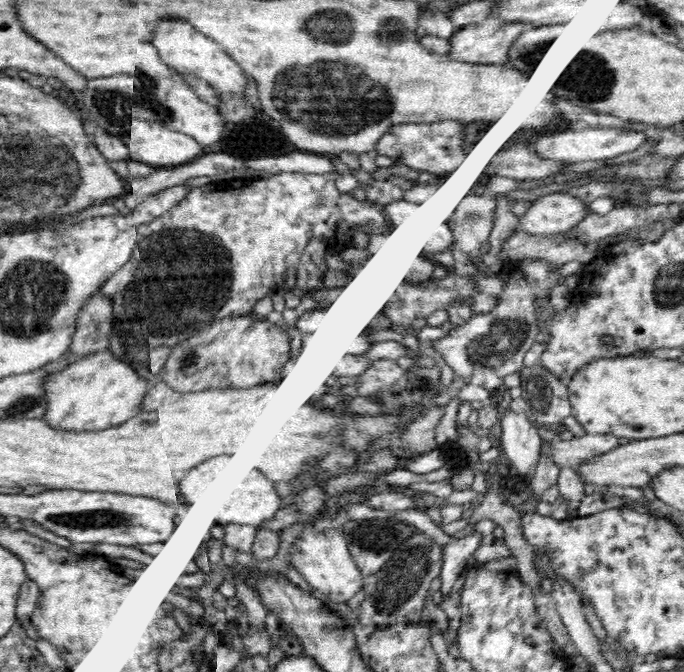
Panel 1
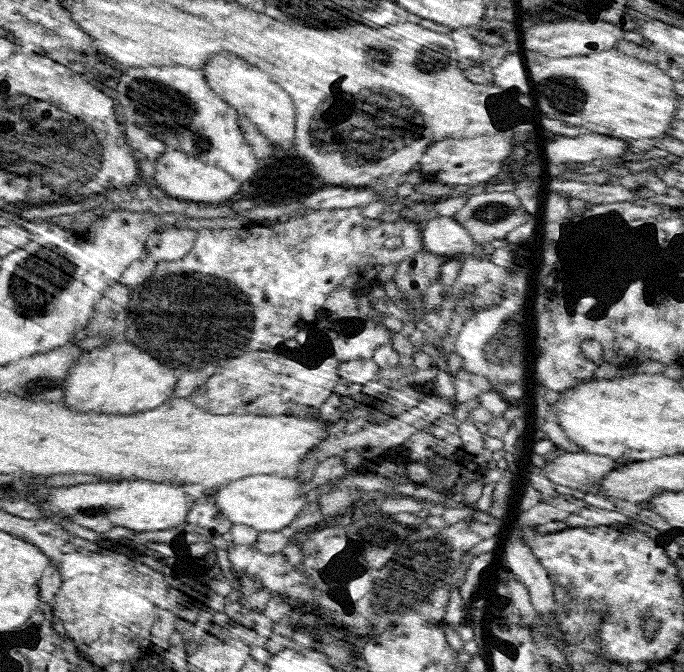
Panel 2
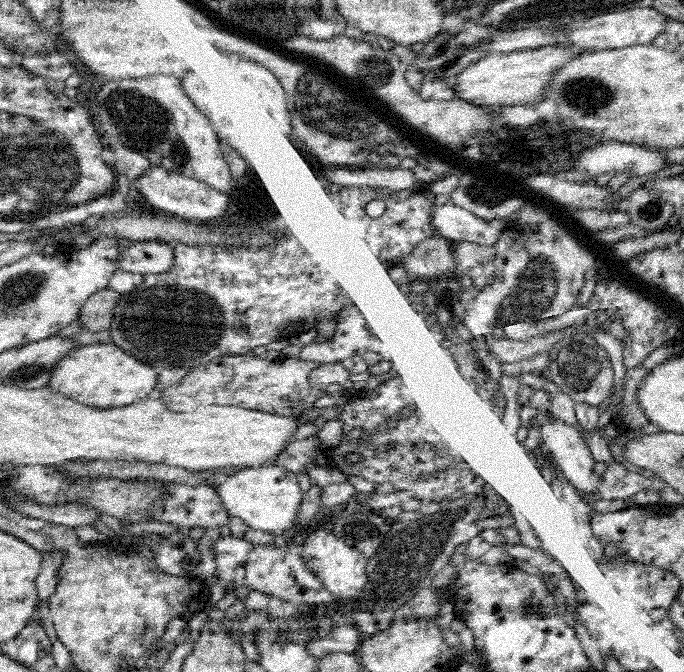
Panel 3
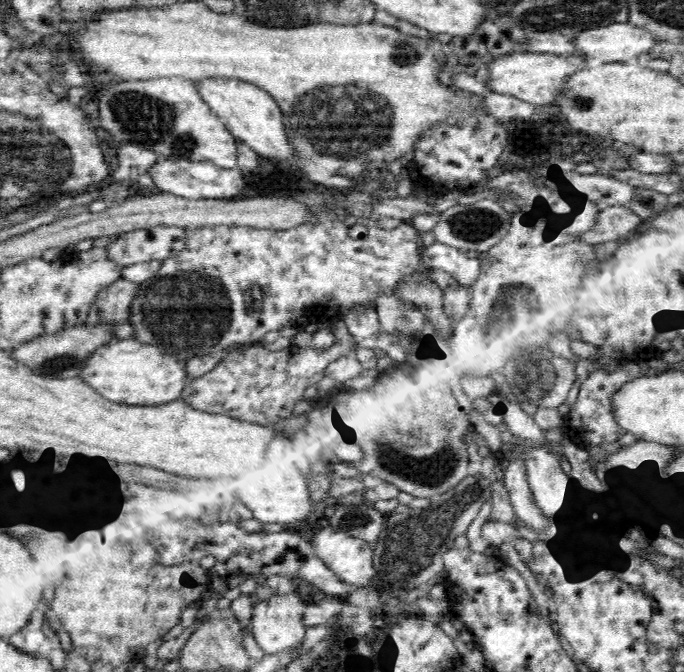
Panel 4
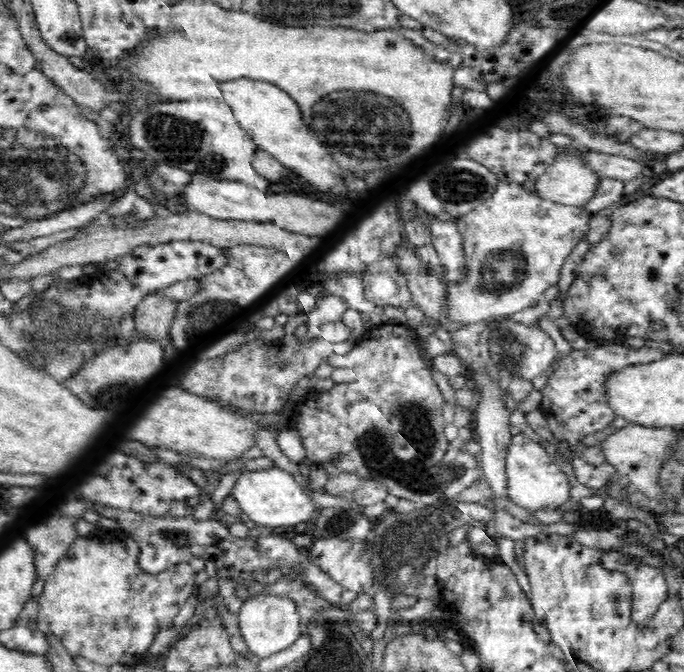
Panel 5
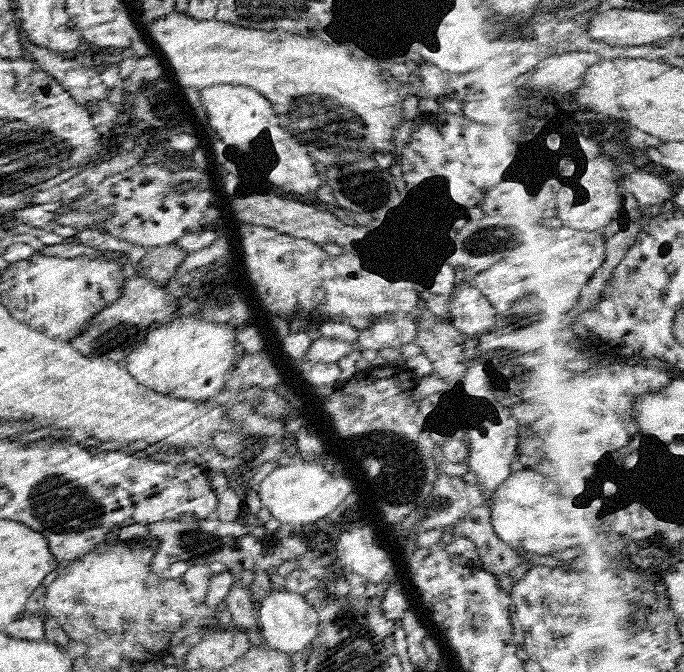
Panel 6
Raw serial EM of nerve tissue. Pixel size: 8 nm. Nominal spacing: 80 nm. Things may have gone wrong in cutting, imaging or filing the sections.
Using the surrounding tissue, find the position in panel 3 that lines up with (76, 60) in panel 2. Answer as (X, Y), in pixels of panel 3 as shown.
(53, 74)

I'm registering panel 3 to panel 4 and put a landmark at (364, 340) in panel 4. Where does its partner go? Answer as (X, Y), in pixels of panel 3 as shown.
(356, 345)

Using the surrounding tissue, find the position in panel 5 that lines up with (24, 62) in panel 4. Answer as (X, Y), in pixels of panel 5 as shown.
(49, 79)

